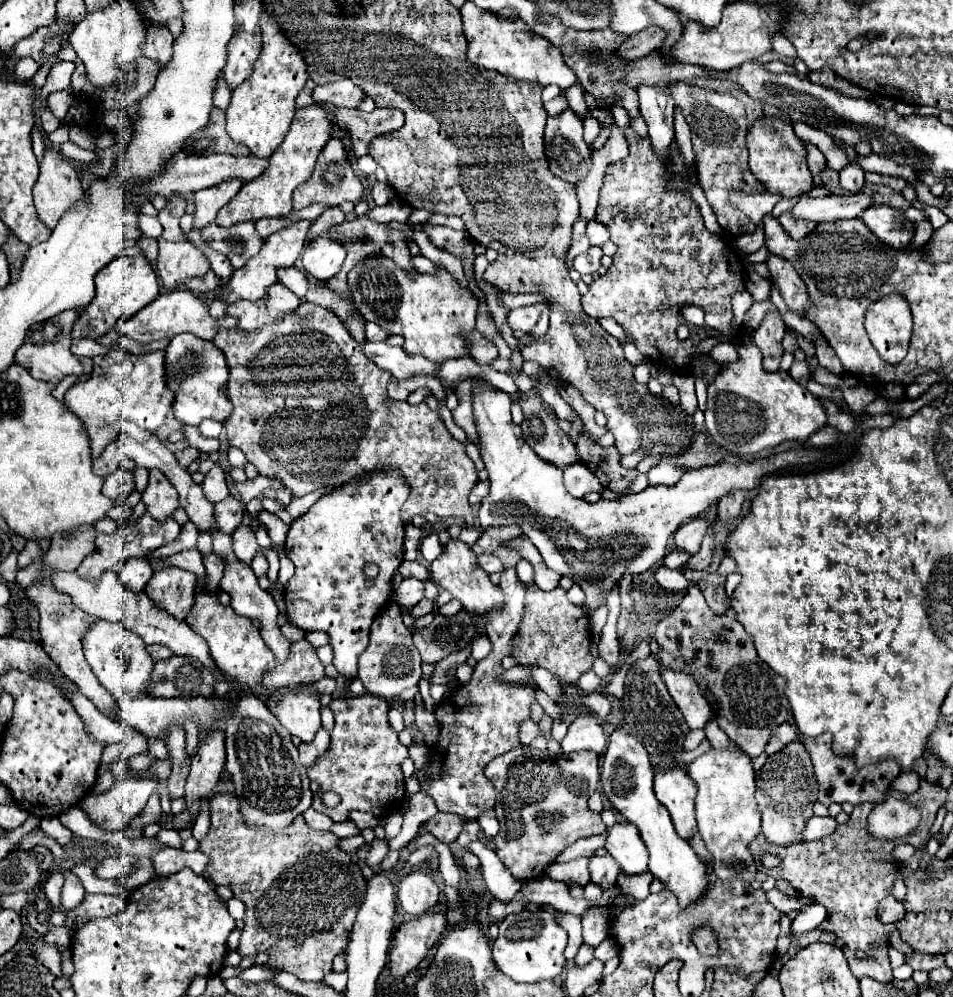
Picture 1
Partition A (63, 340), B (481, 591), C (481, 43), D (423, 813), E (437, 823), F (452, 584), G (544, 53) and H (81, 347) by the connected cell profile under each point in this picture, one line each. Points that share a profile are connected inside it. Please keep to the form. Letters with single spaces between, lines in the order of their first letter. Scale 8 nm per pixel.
A
B F
C G
D
E
H

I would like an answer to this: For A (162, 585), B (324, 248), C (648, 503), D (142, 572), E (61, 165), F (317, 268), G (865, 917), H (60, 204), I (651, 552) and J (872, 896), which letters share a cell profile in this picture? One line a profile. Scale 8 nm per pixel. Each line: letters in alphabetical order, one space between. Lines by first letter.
A
B F
C I
D
E H
G J

